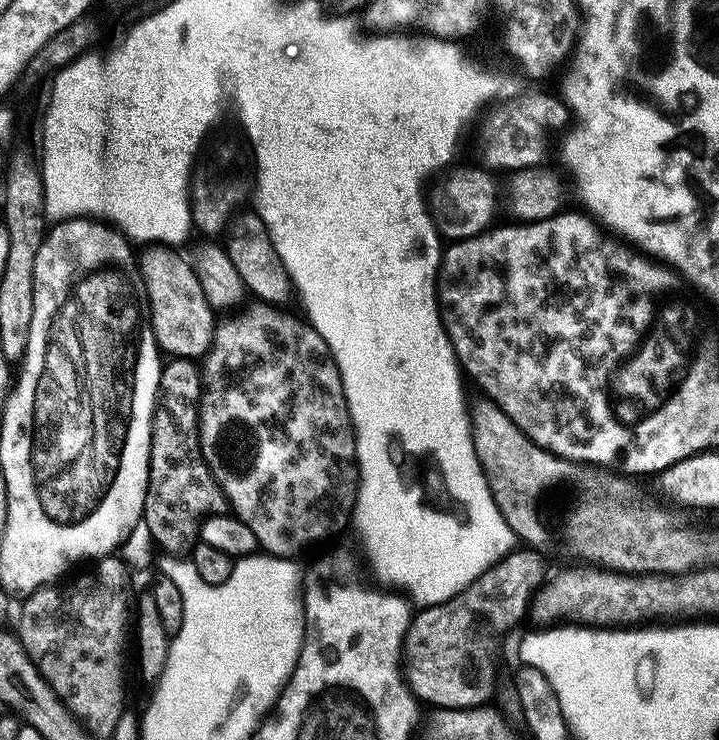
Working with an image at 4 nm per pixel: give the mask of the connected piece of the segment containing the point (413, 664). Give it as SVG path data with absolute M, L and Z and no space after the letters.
M531 550L520 551L524 552L510 552L493 568L481 572L478 579L465 583L454 599L421 607L413 615L408 633L404 635L404 656L406 679L417 700L425 705L433 704L431 707L436 710L478 708L491 701L488 699L496 688L496 671L500 668L500 647L504 644L504 635L514 631L523 622L528 603L534 600L532 587L545 579L544 568L540 565L541 557Z

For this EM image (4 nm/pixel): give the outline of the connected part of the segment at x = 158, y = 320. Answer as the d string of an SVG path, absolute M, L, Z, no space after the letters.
M148 246L143 251L138 256L138 267L144 276L148 308L152 311L152 329L161 353L172 358L207 356L216 338L218 320L210 302L206 302L206 294L202 294L202 282L198 282L195 267L166 246Z

